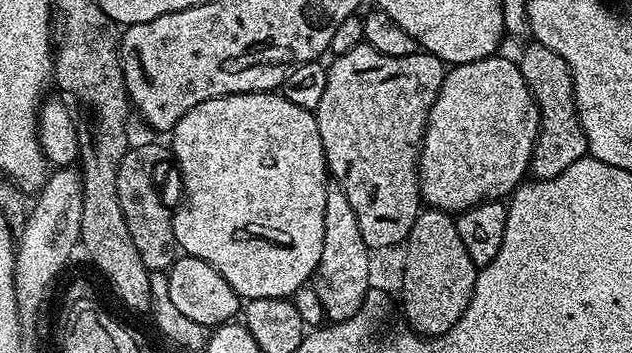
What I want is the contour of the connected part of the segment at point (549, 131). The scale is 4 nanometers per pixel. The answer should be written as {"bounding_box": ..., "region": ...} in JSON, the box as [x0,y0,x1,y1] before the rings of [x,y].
{"bounding_box":[516,41,588,179],"region":[[[530,41],[523,49],[522,56],[517,56],[516,62],[538,106],[538,136],[532,149],[529,174],[534,179],[551,179],[568,169],[568,165],[588,155],[584,129],[574,104],[574,82],[570,67],[556,53],[552,53],[552,49],[537,41]]]}

